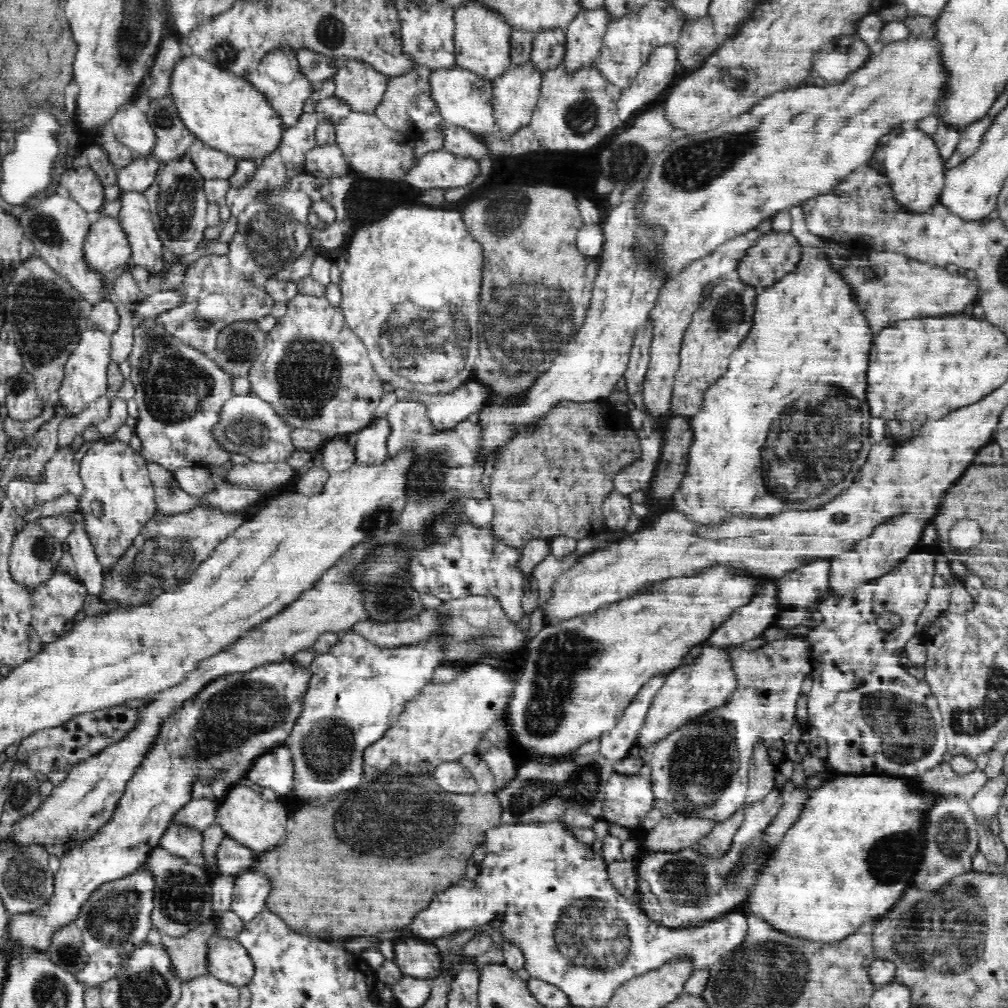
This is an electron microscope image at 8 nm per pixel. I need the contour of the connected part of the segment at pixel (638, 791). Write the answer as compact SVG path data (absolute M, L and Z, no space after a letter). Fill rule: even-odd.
M613 772L608 782L606 782L600 819L610 824L618 824L618 826L640 832L640 824L646 818L646 814L654 808L656 799L651 780L648 780L646 776L638 773L624 776Z

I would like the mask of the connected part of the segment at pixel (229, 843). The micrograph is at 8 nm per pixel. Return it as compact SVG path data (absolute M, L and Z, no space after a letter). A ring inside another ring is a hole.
M226 837L217 852L218 870L222 875L237 876L256 862L256 852L233 838Z

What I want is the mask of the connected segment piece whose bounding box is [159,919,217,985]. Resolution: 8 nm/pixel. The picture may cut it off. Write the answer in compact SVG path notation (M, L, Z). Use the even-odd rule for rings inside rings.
M212 919L179 937L168 936L159 931L162 946L168 953L174 974L180 979L181 985L209 974L205 959L206 942L216 932L216 925Z

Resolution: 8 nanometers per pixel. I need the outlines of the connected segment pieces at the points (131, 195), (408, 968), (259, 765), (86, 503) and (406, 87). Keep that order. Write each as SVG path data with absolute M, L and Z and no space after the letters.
M129 191L121 192L118 202L120 204L120 211L117 219L122 231L126 234L126 239L131 247L132 260L140 267L148 267L152 277L155 277L156 279L160 278L163 274L160 270L164 264L164 262L160 262L160 254L163 247L155 230L151 206L148 203L148 199L146 199L146 196L143 193Z
M412 936L402 938L393 946L394 964L404 976L429 981L439 976L440 953L436 945Z
M274 747L260 755L249 767L246 781L263 789L272 789L278 796L290 794L293 790L293 764L288 747Z
M117 438L92 440L86 454L77 465L78 480L81 484L80 494L77 495L79 519L84 524L88 540L102 565L102 575L105 578L119 567L120 559L135 543L135 538L140 536L146 524L159 515L156 493L147 467L147 458L142 453L136 452L129 443L126 444Z
M413 65L413 68L400 76L387 79L387 88L380 104L376 107L377 117L392 130L404 133L410 128L418 128L421 132L436 129L443 122L436 105L429 94L428 76L431 70L422 65Z

